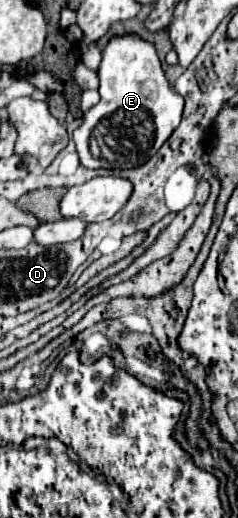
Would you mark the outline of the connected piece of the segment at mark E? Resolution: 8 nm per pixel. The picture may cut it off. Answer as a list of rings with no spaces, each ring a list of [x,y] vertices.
[[[126,35],[112,39],[102,51],[102,65],[98,71],[100,77],[100,103],[94,105],[86,115],[78,129],[74,129],[74,143],[80,157],[80,163],[86,169],[132,169],[146,163],[164,141],[174,133],[180,125],[184,99],[170,87],[164,71],[160,67],[160,59],[152,43],[140,39],[138,35]]]

